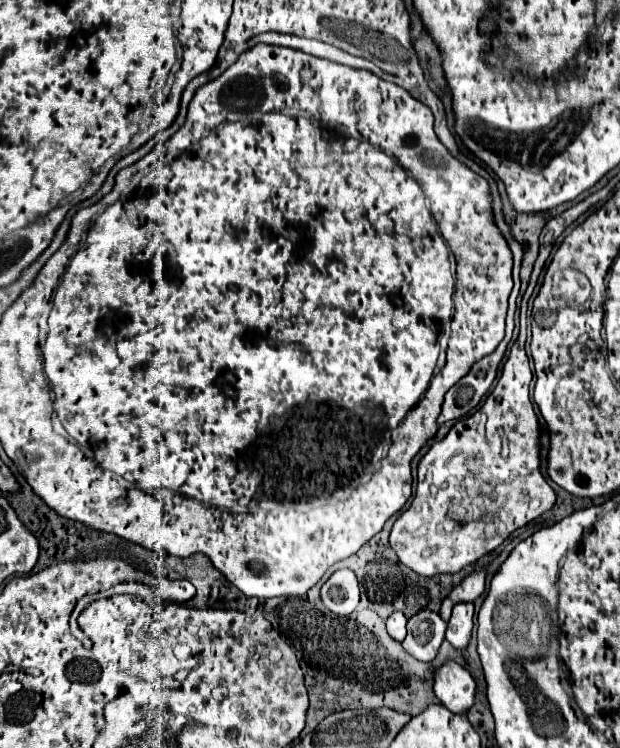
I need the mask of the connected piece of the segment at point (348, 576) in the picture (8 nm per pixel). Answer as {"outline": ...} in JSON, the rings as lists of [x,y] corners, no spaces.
{"outline":[[[336,570],[320,588],[324,606],[336,616],[348,616],[360,602],[360,584],[352,570]]]}

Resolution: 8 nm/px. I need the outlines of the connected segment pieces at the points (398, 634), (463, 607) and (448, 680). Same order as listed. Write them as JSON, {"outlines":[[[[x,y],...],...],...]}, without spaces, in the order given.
{"outlines":[[[[394,612],[388,620],[386,620],[386,630],[392,636],[392,640],[402,642],[406,636],[406,616],[402,612]]],[[[456,604],[452,618],[448,622],[448,630],[446,630],[446,640],[458,648],[458,650],[466,650],[470,644],[470,636],[472,636],[472,616],[474,616],[474,604]]],[[[446,662],[436,670],[434,692],[454,714],[466,714],[476,702],[476,682],[470,672],[456,662]]]]}

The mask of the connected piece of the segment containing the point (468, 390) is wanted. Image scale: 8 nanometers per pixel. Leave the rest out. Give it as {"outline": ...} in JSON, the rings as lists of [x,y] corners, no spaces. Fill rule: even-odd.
{"outline":[[[508,338],[502,340],[500,346],[492,354],[480,358],[470,368],[470,372],[446,392],[442,412],[438,416],[438,424],[444,424],[448,420],[458,420],[478,406],[482,396],[488,392],[492,380],[496,378],[496,370],[504,356],[506,346],[508,346]]]}

